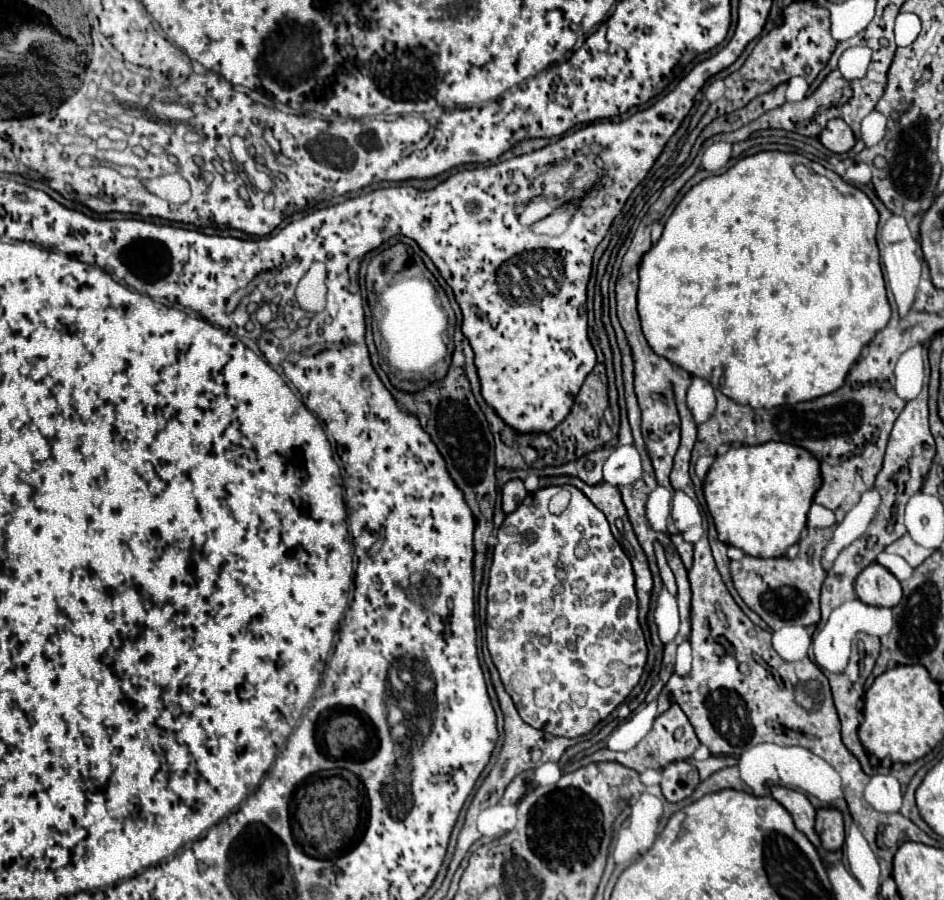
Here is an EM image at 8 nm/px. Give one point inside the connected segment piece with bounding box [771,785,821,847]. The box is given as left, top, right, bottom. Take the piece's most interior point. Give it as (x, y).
(803, 813)

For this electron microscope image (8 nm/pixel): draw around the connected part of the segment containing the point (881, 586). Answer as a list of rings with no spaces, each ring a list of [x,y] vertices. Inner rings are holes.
[[[871,563],[859,573],[855,593],[863,603],[875,607],[895,607],[903,595],[901,583],[879,563]]]

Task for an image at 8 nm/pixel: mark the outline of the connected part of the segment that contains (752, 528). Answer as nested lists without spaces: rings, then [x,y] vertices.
[[[767,441],[763,445],[729,447],[727,453],[717,455],[703,481],[703,491],[719,533],[719,541],[741,549],[745,555],[771,559],[783,557],[787,549],[799,541],[801,531],[807,527],[807,513],[813,503],[815,489],[819,489],[821,483],[823,477],[819,477],[819,461],[811,451],[791,443]]]

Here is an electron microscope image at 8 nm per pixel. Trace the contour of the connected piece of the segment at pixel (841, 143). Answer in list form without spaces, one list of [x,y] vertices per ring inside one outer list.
[[[831,119],[827,123],[827,127],[821,131],[819,139],[833,153],[845,153],[855,145],[853,131],[849,129],[849,125],[843,119]]]

